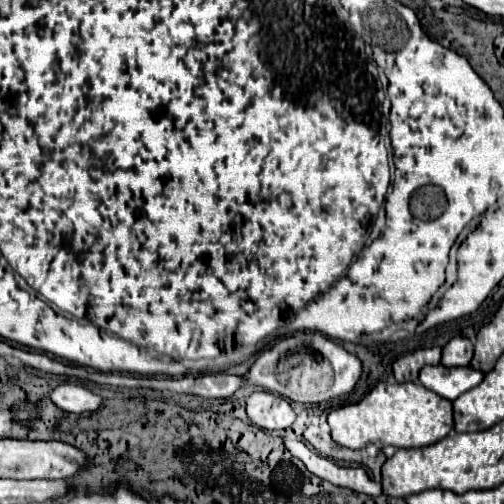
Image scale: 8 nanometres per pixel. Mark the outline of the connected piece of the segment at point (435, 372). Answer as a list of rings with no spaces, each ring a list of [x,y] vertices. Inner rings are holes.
[[[424,366],[420,370],[420,384],[438,396],[446,400],[456,400],[466,390],[472,390],[484,380],[484,374],[480,370],[474,370],[470,366]]]

